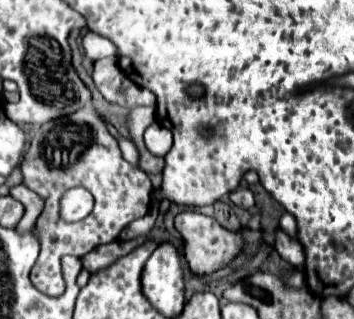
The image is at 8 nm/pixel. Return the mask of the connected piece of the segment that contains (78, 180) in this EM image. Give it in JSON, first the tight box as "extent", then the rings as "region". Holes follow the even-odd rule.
{"extent":[20,108,154,296],"region":[[[82,108],[64,118],[56,118],[56,122],[34,128],[30,148],[20,168],[22,184],[44,200],[44,210],[34,224],[42,252],[30,278],[32,284],[48,296],[60,296],[64,292],[60,258],[66,254],[82,258],[96,246],[114,242],[132,220],[146,216],[150,194],[154,190],[148,174],[122,158],[116,138],[108,132],[106,122],[94,108]],[[74,186],[88,188],[94,196],[94,210],[84,220],[68,224],[58,216],[58,200]]]}

